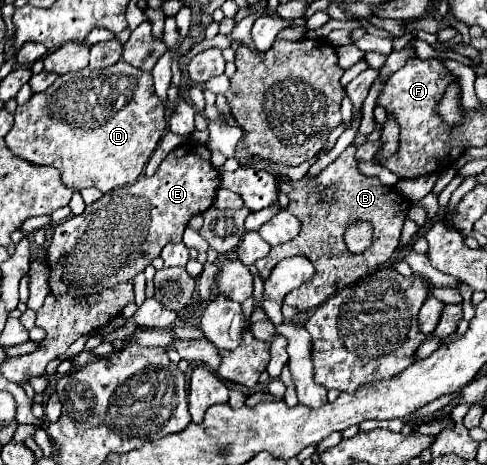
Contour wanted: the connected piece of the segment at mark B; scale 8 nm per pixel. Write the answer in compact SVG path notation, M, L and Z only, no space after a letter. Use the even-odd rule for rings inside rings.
M347 147L331 165L327 165L313 179L305 175L301 181L285 183L285 175L275 173L279 181L279 191L283 191L289 197L287 211L299 217L301 221L301 233L293 241L273 247L269 255L259 259L255 265L261 277L267 279L267 273L271 273L271 269L285 257L303 255L313 263L315 275L311 277L311 281L293 289L287 299L287 305L297 307L299 311L319 307L343 287L353 285L355 281L365 277L369 271L381 267L393 257L393 251L399 245L403 223L411 209L411 201L403 197L401 193L397 193L393 187L383 185L377 177L363 175L357 169L355 151L357 147ZM357 221L367 221L373 225L373 245L365 249L361 255L353 255L343 241L345 229Z

